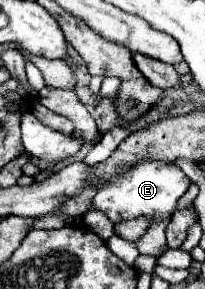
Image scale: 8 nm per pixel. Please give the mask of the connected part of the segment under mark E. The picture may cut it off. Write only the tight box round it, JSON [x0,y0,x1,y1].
[91,162,189,222]

